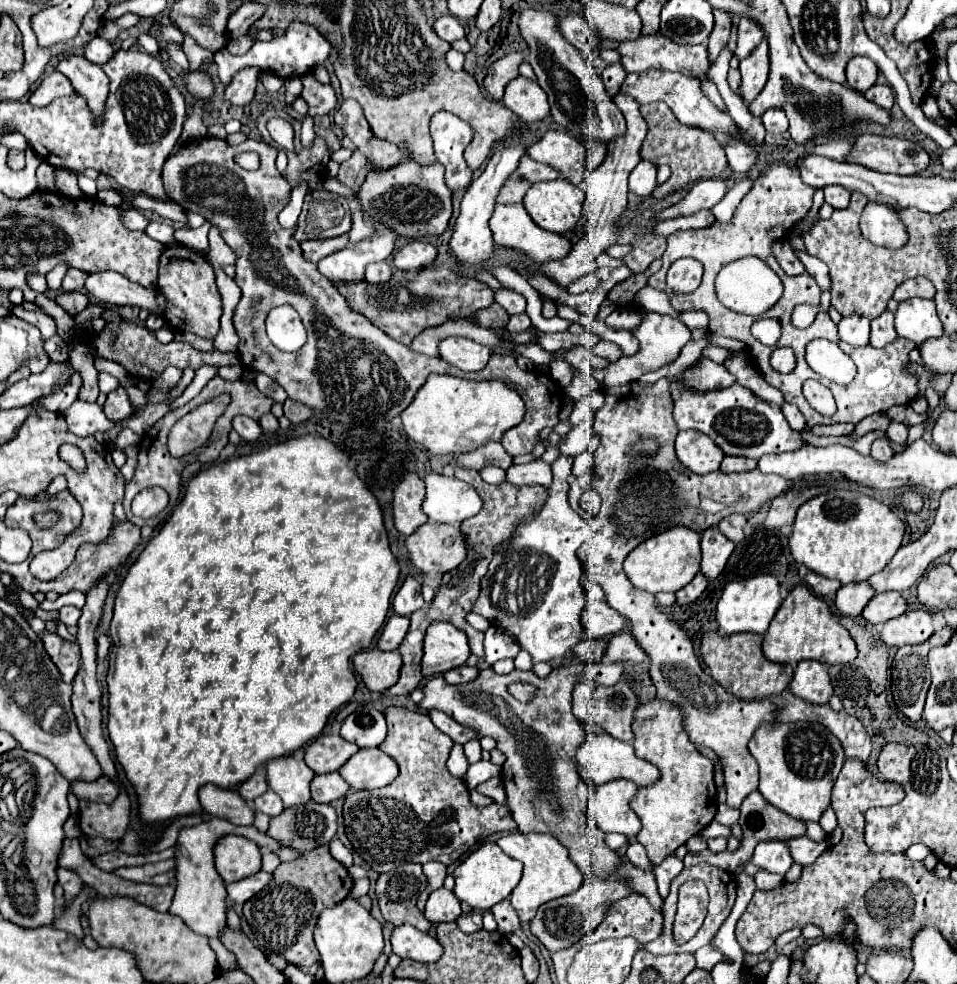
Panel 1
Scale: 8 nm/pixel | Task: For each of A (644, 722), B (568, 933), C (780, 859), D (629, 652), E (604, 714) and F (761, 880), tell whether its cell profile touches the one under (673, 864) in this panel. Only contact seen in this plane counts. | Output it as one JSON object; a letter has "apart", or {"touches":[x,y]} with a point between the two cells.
{"A":{"touches":[664,859]},"B":{"touches":[657,886]},"C":"apart","D":"apart","E":"apart","F":"apart"}

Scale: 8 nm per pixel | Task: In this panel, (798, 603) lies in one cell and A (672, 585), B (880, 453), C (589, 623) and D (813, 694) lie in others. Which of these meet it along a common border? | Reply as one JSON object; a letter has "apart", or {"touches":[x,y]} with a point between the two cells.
{"A":"apart","B":"apart","C":"apart","D":{"touches":[812,659]}}

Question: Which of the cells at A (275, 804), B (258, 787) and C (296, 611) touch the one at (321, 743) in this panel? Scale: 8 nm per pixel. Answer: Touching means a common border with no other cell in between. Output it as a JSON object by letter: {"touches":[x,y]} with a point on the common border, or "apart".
{"A":"apart","B":"apart","C":{"touches":[314,739]}}

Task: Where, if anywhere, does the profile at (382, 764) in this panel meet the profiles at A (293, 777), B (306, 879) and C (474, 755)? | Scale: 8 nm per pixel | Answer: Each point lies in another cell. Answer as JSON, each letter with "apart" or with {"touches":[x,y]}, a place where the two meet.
{"A":"apart","B":"apart","C":"apart"}

